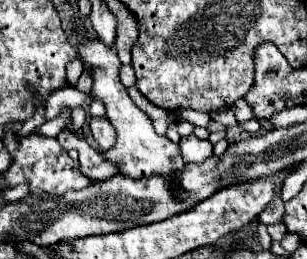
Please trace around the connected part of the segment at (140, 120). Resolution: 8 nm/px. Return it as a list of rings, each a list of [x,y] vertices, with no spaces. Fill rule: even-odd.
[[[88,38],[88,40],[80,42],[80,58],[84,62],[84,68],[92,68],[92,72],[94,72],[92,96],[104,100],[108,120],[112,122],[112,126],[116,128],[116,134],[118,134],[116,146],[102,154],[102,156],[108,156],[108,160],[116,160],[116,164],[120,164],[118,174],[128,176],[128,178],[146,178],[146,176],[158,174],[158,176],[164,176],[170,180],[174,176],[174,172],[182,172],[186,164],[182,162],[178,144],[174,144],[166,136],[160,136],[154,132],[152,120],[130,100],[126,88],[122,86],[122,82],[118,78],[122,64],[120,64],[114,48],[104,46],[100,40]]]

